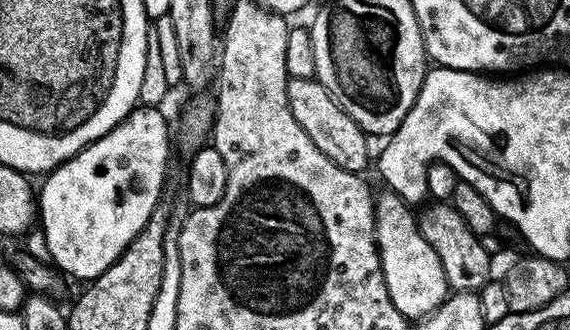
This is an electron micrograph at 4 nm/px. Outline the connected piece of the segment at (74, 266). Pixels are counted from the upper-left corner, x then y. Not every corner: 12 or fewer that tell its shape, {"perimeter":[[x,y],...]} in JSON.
{"perimeter":[[136,107],[42,178],[54,268],[90,283],[145,227],[167,121]]}

